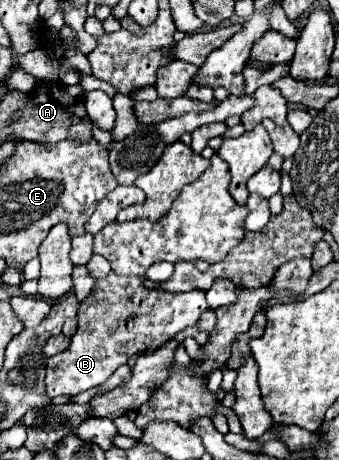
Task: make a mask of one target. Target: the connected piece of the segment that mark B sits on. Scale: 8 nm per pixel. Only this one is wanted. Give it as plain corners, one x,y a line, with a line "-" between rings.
111,270
109,276
95,282
91,294
81,302
77,312
79,328
71,338
71,346
47,360
45,384
49,398
61,394
73,396
103,384
119,366
127,364
133,354
157,348
165,338
175,336
187,326
195,326
201,312
207,308
203,290
173,294
147,288
145,276
121,276

